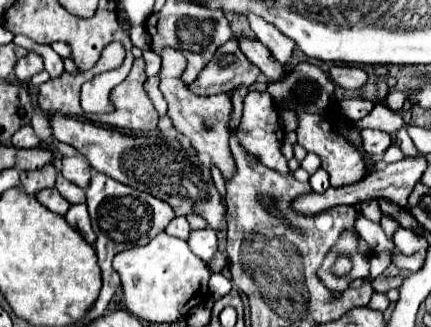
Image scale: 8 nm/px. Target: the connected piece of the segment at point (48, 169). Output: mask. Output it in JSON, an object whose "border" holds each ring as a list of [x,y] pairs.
{"border":[[[45,165],[39,171],[23,171],[21,173],[21,187],[25,189],[25,193],[35,195],[41,189],[53,187],[55,185],[55,177],[57,177],[57,171],[55,171],[53,165]]]}

